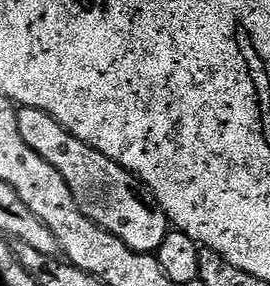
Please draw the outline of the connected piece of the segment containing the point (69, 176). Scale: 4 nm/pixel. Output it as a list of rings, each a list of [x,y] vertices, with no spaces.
[[[29,106],[19,107],[16,115],[22,140],[26,140],[26,144],[30,144],[30,148],[34,148],[34,152],[38,152],[42,160],[46,160],[46,164],[62,172],[62,180],[70,184],[70,192],[74,192],[78,208],[82,208],[91,222],[118,236],[118,240],[140,254],[153,253],[160,247],[162,240],[166,240],[170,223],[148,186],[114,160],[102,156],[102,152],[90,148],[90,144],[82,144],[82,140],[66,132],[66,128],[62,128],[62,124],[54,120],[54,116]]]

